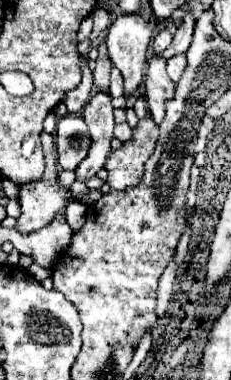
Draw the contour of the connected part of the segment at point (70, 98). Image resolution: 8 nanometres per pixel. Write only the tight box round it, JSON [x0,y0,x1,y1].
[64,66,92,114]

